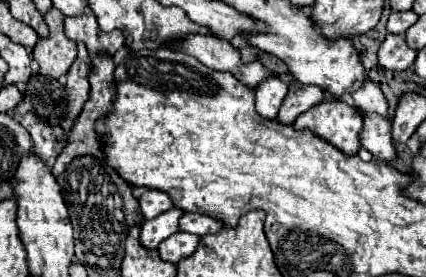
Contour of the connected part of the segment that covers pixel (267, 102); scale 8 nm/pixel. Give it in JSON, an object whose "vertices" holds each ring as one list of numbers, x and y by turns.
{"vertices":[[272,76,264,80,256,88,256,112,264,120,276,120,280,104,288,92,288,84,284,84,280,78]]}

